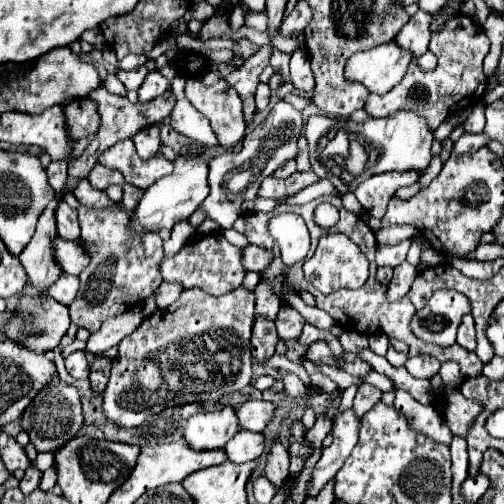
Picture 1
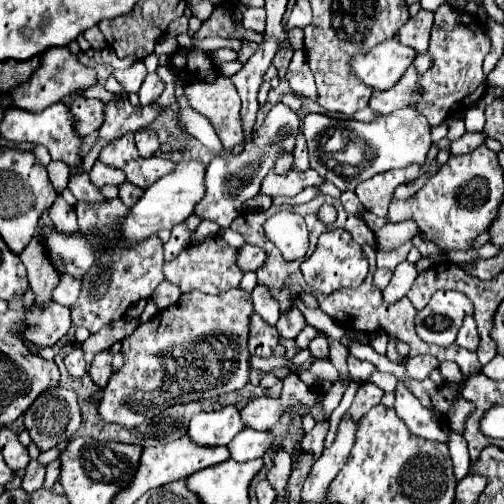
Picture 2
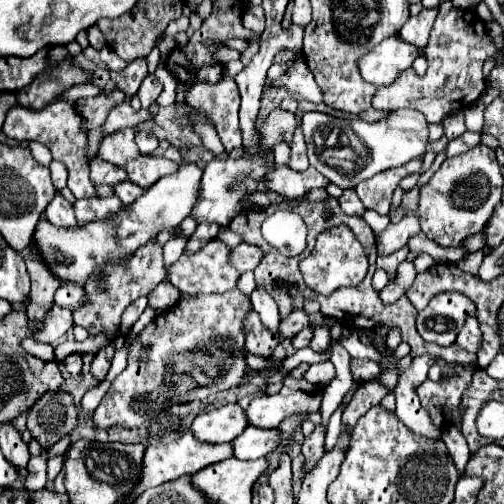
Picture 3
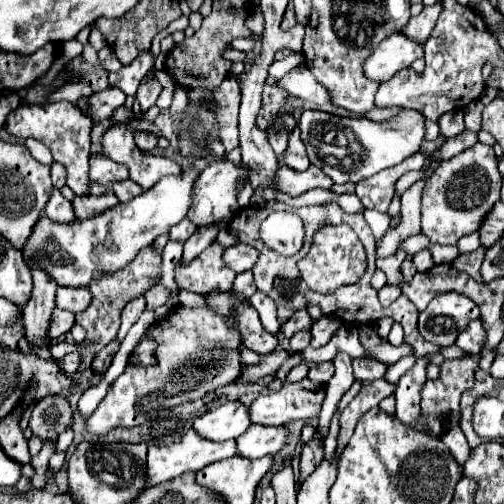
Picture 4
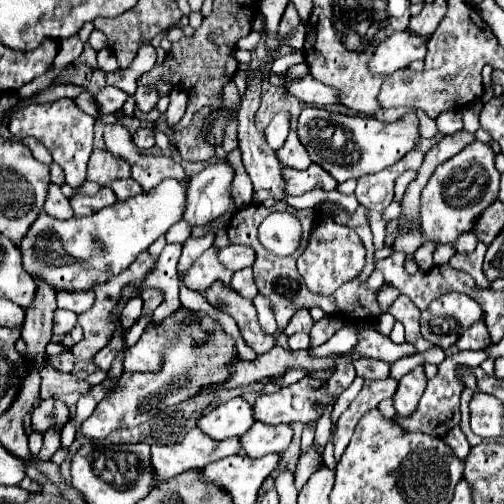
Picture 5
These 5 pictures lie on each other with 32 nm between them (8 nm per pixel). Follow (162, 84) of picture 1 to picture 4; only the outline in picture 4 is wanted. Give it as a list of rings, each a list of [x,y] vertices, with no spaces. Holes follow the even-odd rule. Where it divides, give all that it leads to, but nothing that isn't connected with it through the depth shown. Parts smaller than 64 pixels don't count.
[[[156,78],[146,80],[146,82],[140,84],[140,88],[138,88],[138,92],[136,92],[136,98],[138,98],[138,102],[140,102],[140,106],[142,106],[144,112],[146,112],[150,106],[156,104],[156,98],[158,98],[160,92],[162,92],[162,86],[158,84]]]

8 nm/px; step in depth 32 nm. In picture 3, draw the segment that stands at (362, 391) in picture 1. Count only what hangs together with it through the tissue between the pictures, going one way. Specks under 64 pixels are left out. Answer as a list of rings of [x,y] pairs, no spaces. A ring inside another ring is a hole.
[[[362,382],[350,402],[350,406],[342,414],[342,422],[346,426],[354,426],[360,416],[364,416],[372,406],[380,404],[380,400],[388,394],[388,390],[378,382]]]

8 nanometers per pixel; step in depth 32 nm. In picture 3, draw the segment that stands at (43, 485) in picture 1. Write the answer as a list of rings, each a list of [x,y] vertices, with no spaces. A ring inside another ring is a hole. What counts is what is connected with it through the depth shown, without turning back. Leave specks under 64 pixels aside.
[[[59,455],[51,458],[47,463],[47,484],[46,486],[51,486],[60,473],[63,467],[64,455]]]

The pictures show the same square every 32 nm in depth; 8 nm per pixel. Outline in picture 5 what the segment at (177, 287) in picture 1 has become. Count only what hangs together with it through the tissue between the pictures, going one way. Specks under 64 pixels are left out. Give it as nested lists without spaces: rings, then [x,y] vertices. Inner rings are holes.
[[[148,288],[142,292],[142,300],[144,300],[144,314],[150,314],[164,302],[164,294],[156,288]]]

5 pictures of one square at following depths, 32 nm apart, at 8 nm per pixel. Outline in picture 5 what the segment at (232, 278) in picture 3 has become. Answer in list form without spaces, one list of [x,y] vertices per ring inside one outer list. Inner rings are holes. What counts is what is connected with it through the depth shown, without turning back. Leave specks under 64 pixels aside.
[[[210,246],[182,276],[180,282],[196,292],[204,292],[214,282],[222,282],[224,286],[230,286],[232,274],[224,264],[218,260],[218,246]]]

